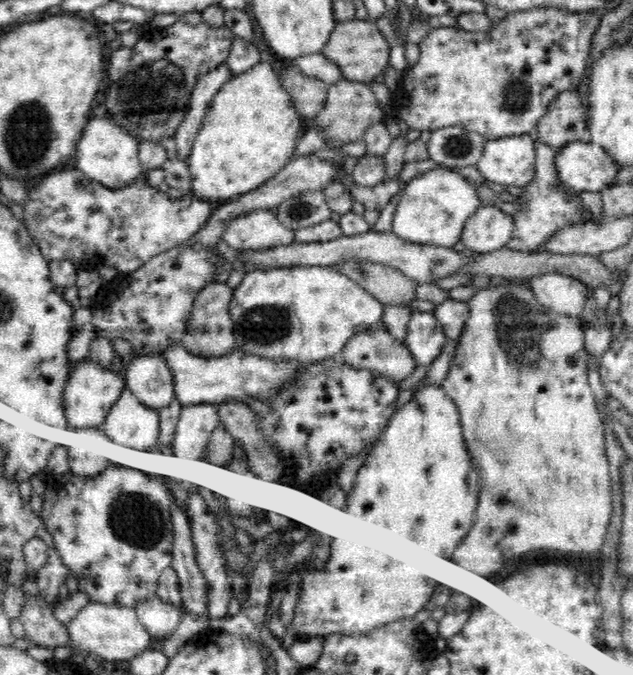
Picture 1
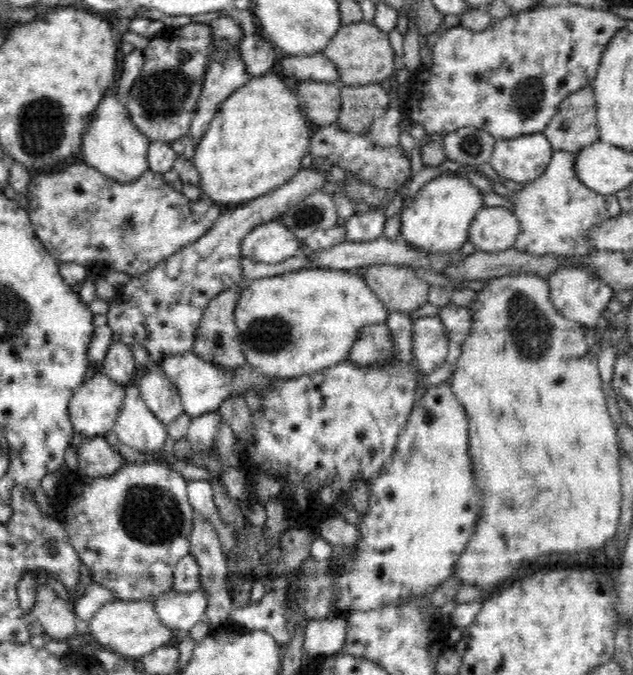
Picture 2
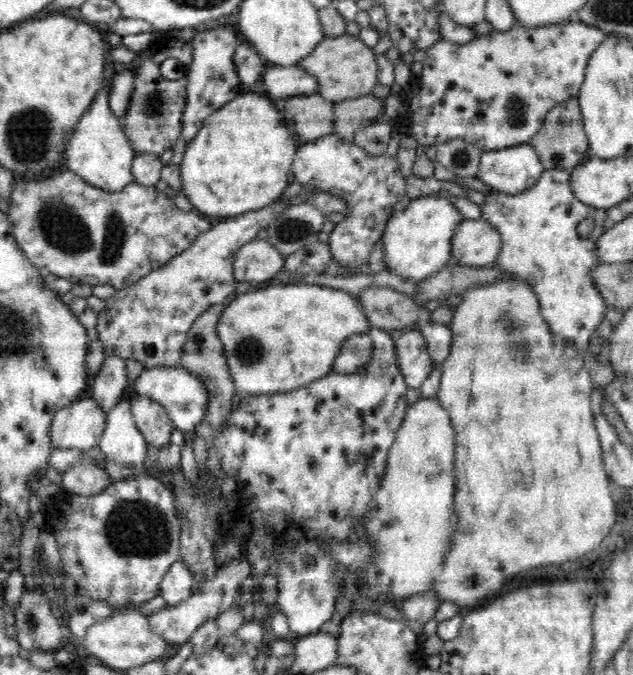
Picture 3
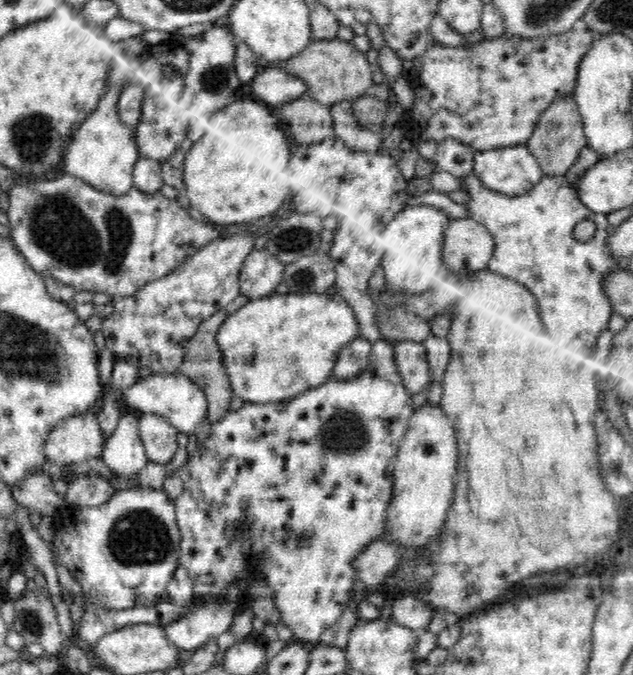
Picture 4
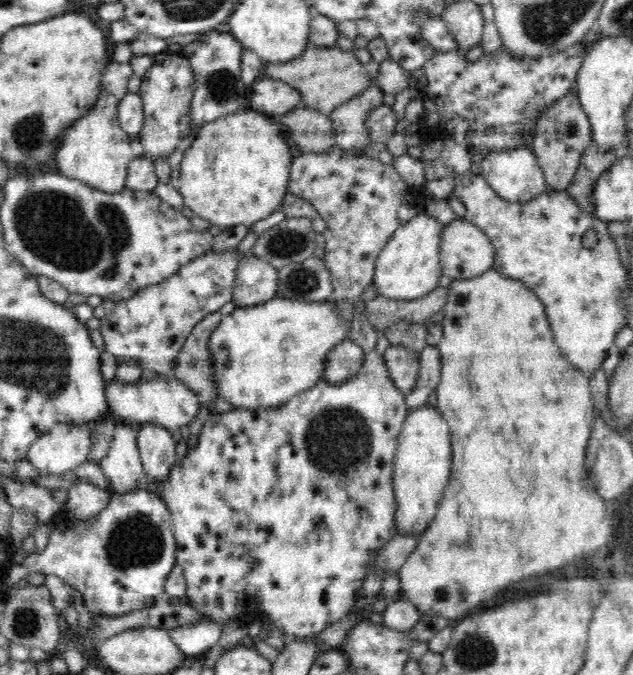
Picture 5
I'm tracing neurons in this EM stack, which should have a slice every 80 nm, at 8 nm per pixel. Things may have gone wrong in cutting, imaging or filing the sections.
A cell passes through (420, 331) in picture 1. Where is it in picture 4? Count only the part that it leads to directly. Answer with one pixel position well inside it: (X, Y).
(411, 357)

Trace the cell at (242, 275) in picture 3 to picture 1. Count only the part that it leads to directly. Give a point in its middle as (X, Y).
(260, 230)

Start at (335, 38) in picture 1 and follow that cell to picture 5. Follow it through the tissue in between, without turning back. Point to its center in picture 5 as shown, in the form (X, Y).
(327, 77)

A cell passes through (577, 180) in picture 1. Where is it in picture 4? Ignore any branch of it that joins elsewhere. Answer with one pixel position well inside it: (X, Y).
(618, 182)

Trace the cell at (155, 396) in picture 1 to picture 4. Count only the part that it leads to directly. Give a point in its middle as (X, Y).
(161, 439)

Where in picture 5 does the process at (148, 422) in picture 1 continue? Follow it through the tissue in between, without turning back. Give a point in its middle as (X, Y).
(123, 465)

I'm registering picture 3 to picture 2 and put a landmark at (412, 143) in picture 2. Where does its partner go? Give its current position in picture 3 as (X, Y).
(399, 151)

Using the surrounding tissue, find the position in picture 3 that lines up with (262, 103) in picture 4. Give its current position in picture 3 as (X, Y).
(266, 105)

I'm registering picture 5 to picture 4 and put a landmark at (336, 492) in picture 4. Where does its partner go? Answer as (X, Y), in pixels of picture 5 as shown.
(332, 490)

